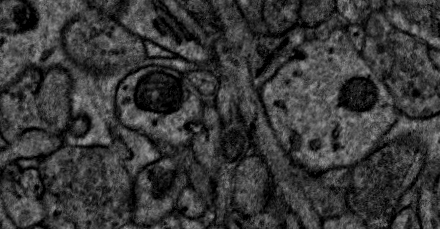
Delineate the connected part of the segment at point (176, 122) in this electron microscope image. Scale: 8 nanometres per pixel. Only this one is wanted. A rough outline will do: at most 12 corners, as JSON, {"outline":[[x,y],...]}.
{"outline":[[142,67],[118,84],[122,125],[189,145],[207,102],[179,72]]}

